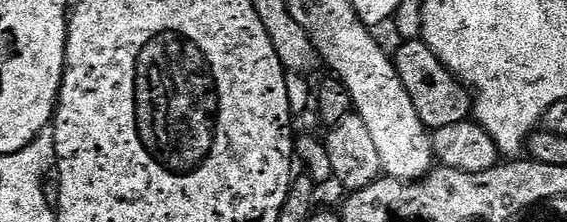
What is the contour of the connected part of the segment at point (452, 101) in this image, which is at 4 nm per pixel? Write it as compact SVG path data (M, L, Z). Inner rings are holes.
M421 39L404 40L400 45L400 49L393 53L395 70L401 75L401 83L405 83L405 91L409 91L409 99L413 99L413 107L417 107L417 115L421 115L421 123L434 131L449 127L449 123L468 120L473 113L472 90L452 75Z

